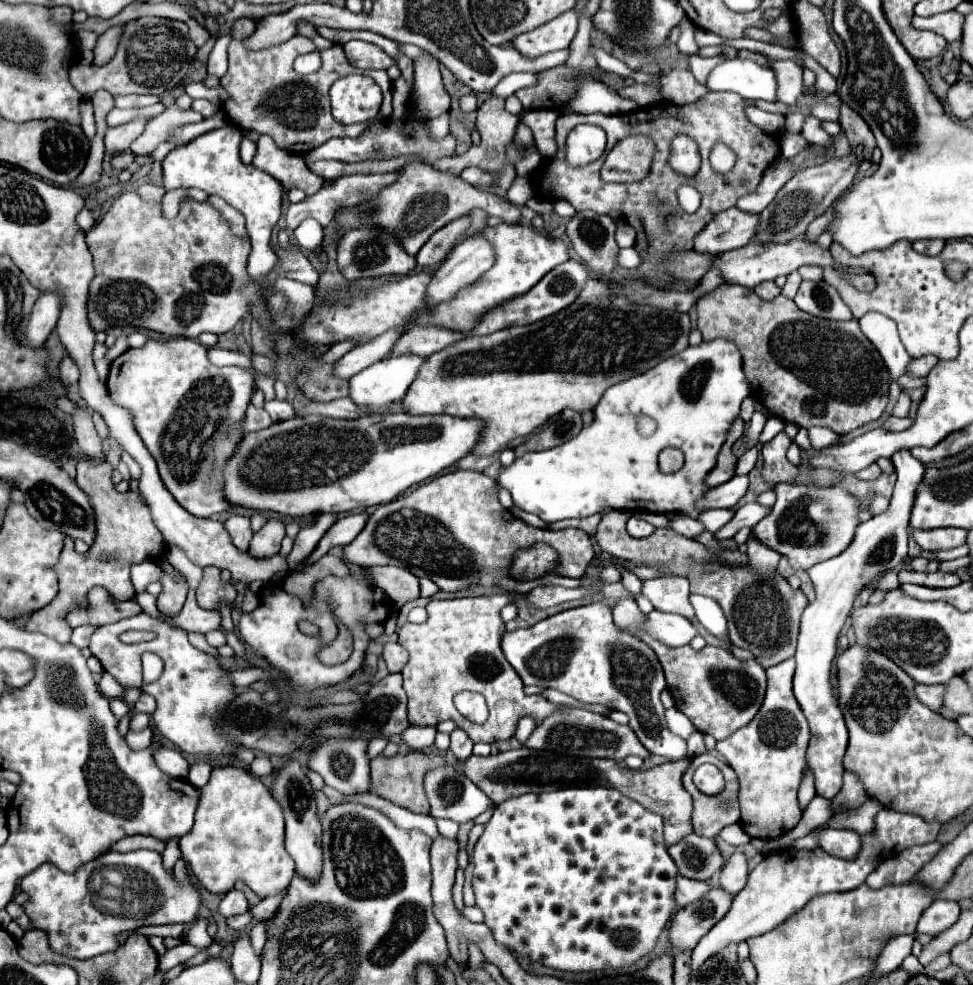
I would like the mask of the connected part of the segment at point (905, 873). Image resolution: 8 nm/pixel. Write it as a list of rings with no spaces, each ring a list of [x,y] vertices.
[[[930,842],[922,846],[914,846],[910,850],[904,850],[898,856],[892,856],[884,860],[868,878],[866,884],[870,888],[882,888],[886,884],[908,884],[914,880],[914,876],[920,872],[924,864],[928,864],[934,854],[942,848],[940,842]]]

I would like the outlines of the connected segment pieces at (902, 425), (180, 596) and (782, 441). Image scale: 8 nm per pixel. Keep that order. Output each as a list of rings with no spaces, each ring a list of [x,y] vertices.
[[[890,416],[884,424],[882,424],[882,430],[888,430],[888,432],[900,432],[900,430],[906,430],[912,426],[912,420],[910,418],[896,418],[896,416]]]
[[[162,572],[160,576],[162,582],[162,592],[158,596],[158,610],[162,614],[178,614],[178,610],[182,610],[186,594],[188,594],[188,582],[184,576],[180,576],[180,580],[176,582],[170,574]]]
[[[780,432],[770,442],[762,447],[764,463],[762,467],[762,476],[770,484],[780,484],[780,482],[796,482],[798,478],[798,466],[790,464],[786,458],[786,450],[790,446],[790,438]]]

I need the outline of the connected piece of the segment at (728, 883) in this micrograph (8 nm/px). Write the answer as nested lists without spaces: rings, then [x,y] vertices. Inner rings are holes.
[[[734,852],[720,874],[720,886],[726,888],[730,894],[738,894],[746,886],[748,878],[748,866],[746,866],[746,856],[742,852]]]

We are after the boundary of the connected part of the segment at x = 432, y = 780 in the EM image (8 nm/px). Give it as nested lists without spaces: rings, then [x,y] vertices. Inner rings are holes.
[[[438,768],[426,774],[426,794],[434,818],[448,818],[458,824],[470,822],[494,806],[478,786],[454,768]]]

